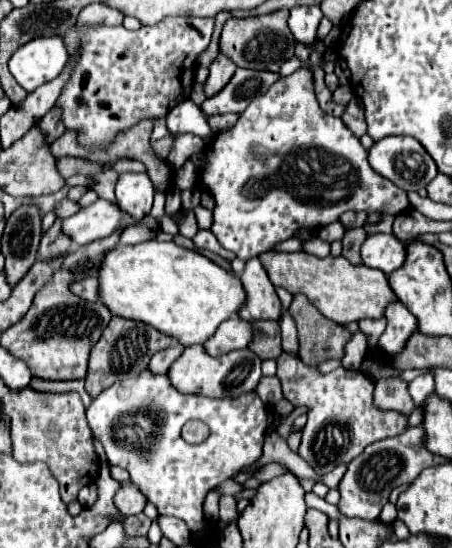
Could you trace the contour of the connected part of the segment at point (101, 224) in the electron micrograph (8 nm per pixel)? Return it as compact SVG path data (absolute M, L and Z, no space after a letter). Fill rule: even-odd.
M97 199L93 205L67 217L63 221L63 231L71 235L75 245L87 245L91 241L109 237L119 227L125 229L137 223L141 221L127 215L121 207L117 207L117 203L107 199Z

